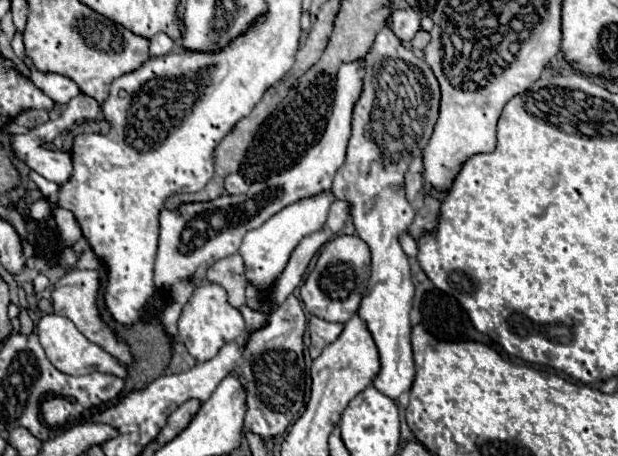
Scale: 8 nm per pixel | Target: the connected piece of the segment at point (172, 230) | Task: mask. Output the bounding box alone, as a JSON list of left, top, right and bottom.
[155,58,365,336]

